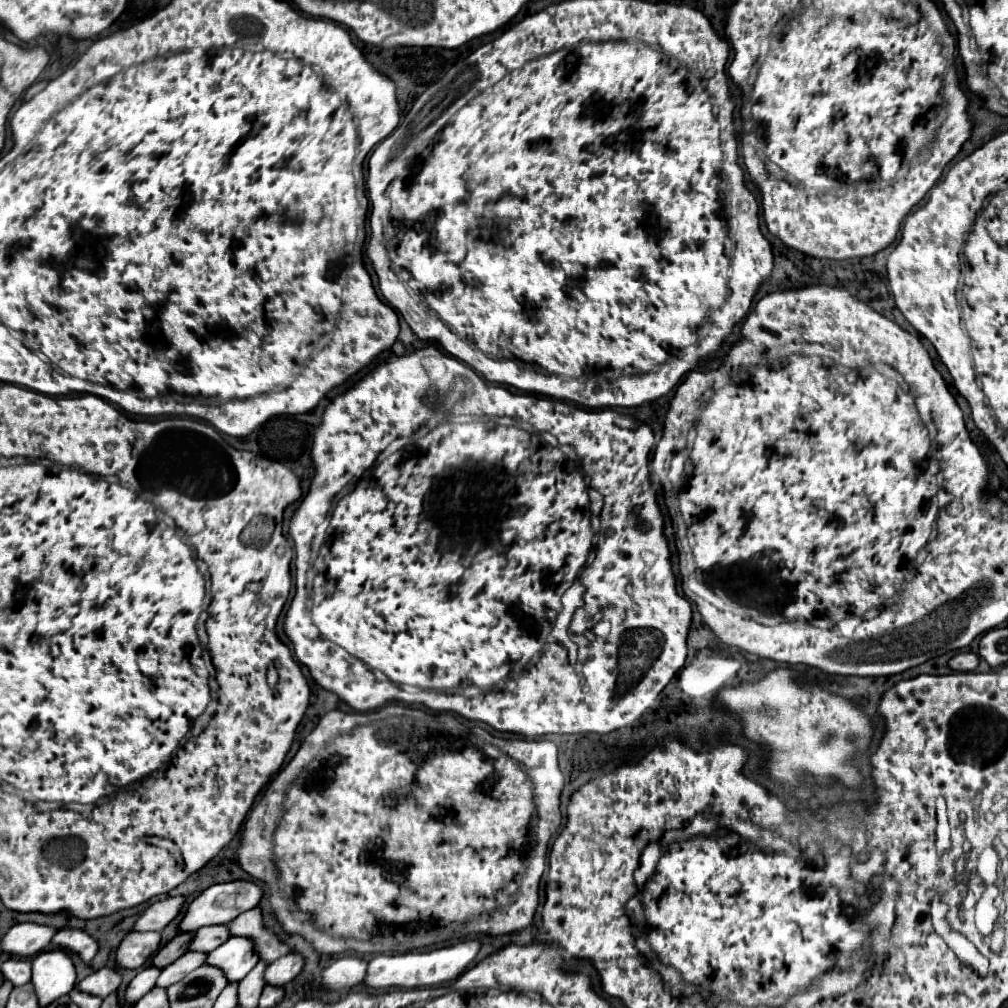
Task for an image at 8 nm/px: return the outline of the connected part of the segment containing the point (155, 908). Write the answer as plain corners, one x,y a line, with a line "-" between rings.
169,897
153,903
133,925
131,931
161,931
169,921
173,921
183,905
183,897

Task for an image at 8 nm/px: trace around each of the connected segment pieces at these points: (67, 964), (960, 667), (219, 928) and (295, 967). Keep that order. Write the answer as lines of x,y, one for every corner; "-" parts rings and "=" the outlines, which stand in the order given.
43,951
31,959
31,983
39,1007
47,1007
75,987
75,967
65,951
=
967,651
967,653
957,653
957,655
953,655
953,657
949,659
947,665
949,665
953,671
975,671
977,665
979,665
979,657
977,657
975,653
971,653
971,651
=
211,925
211,927
201,927
195,931
191,943
189,943
189,951
199,951
199,953
209,953
215,947
219,947
221,943
225,943
229,939
229,931
225,925
=
289,953
281,959
277,959
277,963
271,963
265,973
263,979
267,985
275,985
275,987
283,987
289,981
293,981
301,971
303,971
305,959
297,953

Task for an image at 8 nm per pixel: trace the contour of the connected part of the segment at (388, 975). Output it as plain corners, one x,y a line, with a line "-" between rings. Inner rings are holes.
463,941
453,947
435,949
429,953
405,953
405,955
377,955
367,965
367,975
363,983
371,989
387,989
387,987
405,987
405,989
417,989
417,987
431,987
439,983
447,983
457,979
465,967
475,959
479,953
477,941

